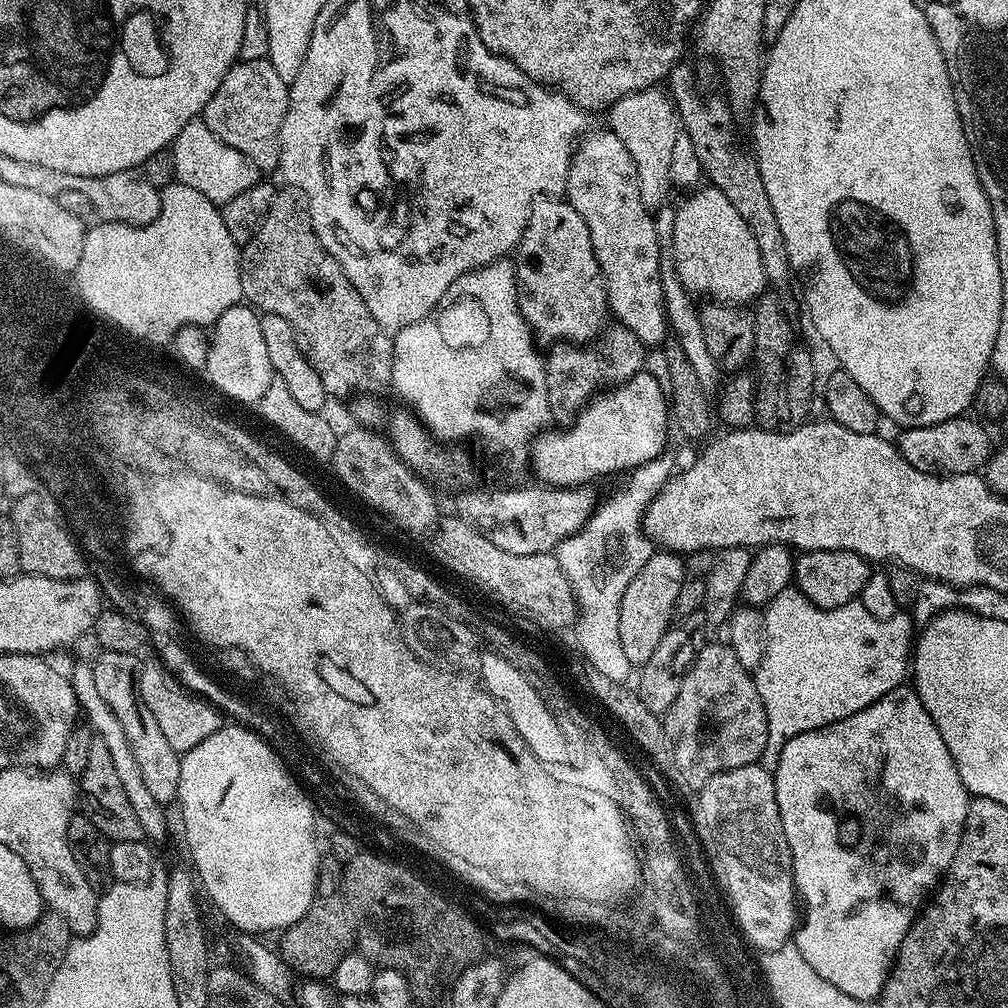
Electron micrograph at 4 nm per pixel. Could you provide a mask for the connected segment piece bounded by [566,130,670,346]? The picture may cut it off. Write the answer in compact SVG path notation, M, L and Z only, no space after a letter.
M610 130L589 131L570 162L566 199L590 230L590 242L604 275L611 315L645 346L665 343L670 329L659 278L659 248L653 213L638 194L638 174L630 150Z

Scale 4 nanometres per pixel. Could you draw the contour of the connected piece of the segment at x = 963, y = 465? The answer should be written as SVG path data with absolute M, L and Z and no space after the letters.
M957 418L921 428L904 428L900 440L898 439L902 458L906 458L906 462L910 462L914 470L922 470L931 476L979 473L988 463L988 457L994 451L994 443L992 444L987 430L982 425L968 419Z

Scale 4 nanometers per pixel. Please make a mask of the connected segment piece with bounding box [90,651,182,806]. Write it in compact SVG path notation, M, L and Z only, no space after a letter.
M117 652L99 653L100 657L96 661L91 661L91 668L94 674L94 683L98 686L98 693L102 694L103 701L122 724L123 733L129 742L130 750L133 751L134 759L138 762L139 769L142 770L143 781L146 782L147 789L151 796L156 798L160 804L171 805L172 800L178 797L178 782L180 781L180 761L181 753L166 742L166 737L162 735L162 729L158 727L158 722L154 722L154 714L146 710L138 691L138 681L140 678L141 661L130 658L128 654L118 654Z

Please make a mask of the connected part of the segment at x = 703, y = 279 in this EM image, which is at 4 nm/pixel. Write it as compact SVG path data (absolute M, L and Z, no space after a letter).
M704 186L693 191L691 195L693 196L681 208L679 206L675 209L674 218L674 262L682 286L693 297L708 296L704 298L712 302L718 302L723 297L744 299L752 296L753 292L761 286L762 254L758 254L758 242L754 242L754 234L750 226L742 222L742 214L738 214L734 206L730 206L730 198L726 198L726 194L722 194L717 188Z

